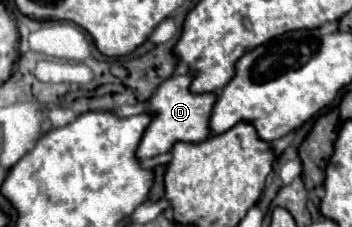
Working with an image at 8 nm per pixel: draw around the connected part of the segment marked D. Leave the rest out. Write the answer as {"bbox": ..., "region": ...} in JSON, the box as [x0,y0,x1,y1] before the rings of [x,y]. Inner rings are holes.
{"bbox":[137,75,215,161],"region":[[[181,75],[181,77],[171,77],[165,79],[157,91],[149,97],[147,101],[147,113],[153,117],[149,127],[143,133],[143,139],[137,147],[137,159],[145,161],[149,157],[167,153],[177,141],[185,141],[185,143],[201,143],[205,141],[211,131],[209,131],[209,113],[213,109],[215,103],[215,95],[213,93],[203,93],[203,95],[193,95],[189,91],[191,85],[191,75]]]}

